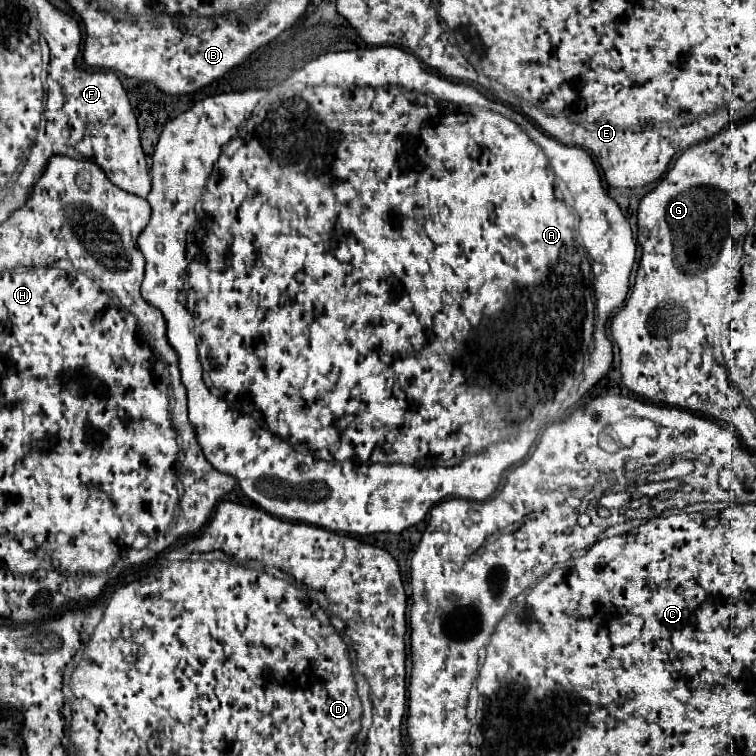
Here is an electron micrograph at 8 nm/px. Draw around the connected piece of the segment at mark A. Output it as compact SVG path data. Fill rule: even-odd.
M377 46L377 47L372 47L372 48L361 48L361 50L349 50L349 51L336 51L336 52L329 52L329 54L323 54L323 56L319 56L319 58L315 58L315 60L313 60L313 62L309 62L309 64L305 64L305 66L303 66L303 68L301 68L301 70L299 70L299 72L297 72L297 74L295 74L295 76L293 76L293 78L289 78L289 80L287 80L287 82L285 82L285 84L283 84L283 86L277 86L277 88L273 88L273 90L260 90L260 89L249 89L249 90L245 90L245 91L236 91L236 92L229 92L229 94L217 94L217 96L209 96L209 98L205 98L205 100L201 100L201 102L197 102L197 104L193 104L193 106L191 106L191 108L189 108L189 110L187 110L187 112L183 112L183 114L179 114L179 116L177 116L177 118L175 118L175 120L171 120L171 122L167 122L167 124L165 124L165 128L163 128L163 132L161 132L161 136L159 136L159 142L157 142L157 146L155 146L155 154L153 154L153 166L151 166L151 182L153 182L153 186L151 186L151 192L149 192L149 196L147 196L147 202L149 202L149 204L151 204L151 208L153 208L153 214L151 214L151 220L149 220L149 224L147 224L147 226L145 226L145 230L143 230L143 232L141 232L141 234L139 234L139 248L141 248L141 252L143 252L143 256L145 256L145 260L147 260L147 266L145 266L145 280L143 280L143 284L141 284L141 296L143 296L143 298L145 298L145 300L147 300L147 302L149 302L149 304L153 304L153 306L157 306L157 308L159 308L159 310L161 310L161 312L163 312L163 316L165 316L165 322L167 322L167 338L169 338L169 344L171 344L171 346L173 346L173 348L175 348L175 352L177 352L177 354L179 354L179 370L181 370L181 380L183 380L183 384L185 384L185 388L187 388L187 396L189 396L189 420L191 420L191 424L193 424L193 426L195 426L195 430L197 430L197 440L199 440L199 444L201 444L201 448L203 448L203 454L205 454L205 458L207 458L207 460L209 460L209 464L211 464L211 466L213 466L213 468L215 468L215 470L219 470L219 472L225 472L225 474L231 474L231 476L235 476L235 478L237 478L237 482L239 482L239 486L241 486L241 490L243 490L243 492L245 492L245 494L247 494L247 496L249 496L249 498L251 498L251 500L253 500L253 502L257 502L257 504L259 504L259 506L261 506L261 508L263 508L263 510L265 510L265 512L269 512L269 514L273 514L273 516L279 516L279 518L285 518L285 520L293 520L293 522L305 522L305 524L313 524L313 526L321 526L321 528L327 528L327 530L331 530L331 532L337 532L337 533L342 533L342 534L345 534L345 532L347 532L347 535L354 535L354 536L363 536L363 535L368 535L368 534L375 534L375 532L395 532L395 534L397 534L397 532L403 532L403 530L405 530L405 528L409 528L409 526L415 526L415 524L417 524L417 522L421 522L421 520L423 520L423 518L425 518L425 516L427 516L427 512L429 512L429 510L431 510L431 508L433 508L433 504L437 504L437 502L441 502L441 500L445 500L445 498L465 498L465 500L487 500L487 498L489 498L489 496L491 496L491 494L493 494L493 492L495 492L495 488L497 488L497 484L499 484L499 480L501 480L501 474L503 474L503 472L505 472L505 470L507 470L507 468L509 468L509 466L513 466L513 464L519 464L519 462L521 462L521 460L523 460L523 458L525 458L525 456L527 456L527 452L529 452L529 448L531 448L531 444L533 444L533 442L535 442L535 440L536 440L536 438L538 438L538 436L539 436L539 433L540 433L540 432L541 432L541 431L542 431L542 429L544 429L544 428L545 428L545 427L546 427L546 426L547 426L547 425L548 425L548 424L550 424L550 423L553 423L553 422L556 422L556 421L560 421L560 420L562 420L562 419L563 419L563 418L564 418L564 416L565 416L565 414L566 414L566 413L567 413L567 410L568 410L568 409L570 409L570 408L572 408L572 407L574 407L574 406L575 406L575 404L576 404L576 403L577 403L577 402L578 402L578 401L579 401L579 400L580 400L580 399L581 399L581 398L582 398L582 396L583 396L583 395L584 395L584 394L586 394L586 393L587 393L587 392L588 392L588 391L589 391L589 390L590 390L590 389L591 389L591 388L592 388L592 387L594 387L594 386L595 386L595 385L596 385L596 384L597 384L597 383L598 383L598 381L599 381L599 380L601 380L601 379L602 379L602 378L603 378L603 377L604 377L604 376L605 376L605 375L606 375L606 374L607 374L607 372L608 372L608 370L609 370L609 368L611 368L611 360L613 360L613 354L611 354L611 340L609 340L609 338L607 338L607 334L605 334L605 324L607 324L607 320L609 320L609 318L611 318L611 314L613 314L613 312L615 312L615 310L617 310L617 308L619 308L619 306L621 306L621 304L623 304L623 300L625 300L625 296L627 296L627 292L629 292L629 276L631 276L631 268L633 268L633 262L635 262L635 248L637 248L637 246L635 246L635 240L633 240L633 232L631 232L631 226L629 226L629 222L627 222L627 218L625 218L625 216L623 216L623 212L621 212L621 208L619 208L619 206L617 206L617 202L615 202L615 200L613 200L613 198L611 198L611 196L609 196L609 194L607 194L607 190L605 190L605 188L603 188L603 184L601 184L601 176L599 176L599 172L597 172L597 168L595 168L595 164L593 164L593 160L591 160L591 156L589 156L589 154L587 154L587 152L585 152L585 150L583 150L583 148L577 148L577 146L567 146L567 144L563 144L563 142L559 142L559 140L555 140L555 138L551 138L551 136L549 136L549 135L547 135L547 134L545 134L545 133L544 133L544 132L543 132L543 131L541 131L541 130L540 130L540 129L539 129L539 128L538 128L538 127L537 127L537 126L536 126L536 125L534 125L534 124L533 124L533 123L532 123L532 122L531 122L531 121L530 121L530 120L528 120L528 119L527 119L527 117L525 117L525 116L524 116L524 115L522 115L522 114L521 114L521 113L519 113L519 112L518 112L518 111L516 111L516 112L517 112L517 113L515 113L515 112L513 112L513 111L514 111L514 110L515 110L515 109L513 109L513 108L509 108L509 106L505 106L505 104L499 104L499 102L495 102L495 100L489 100L489 98L487 98L487 96L485 96L485 94L483 94L483 92L479 92L479 90L477 90L477 88L475 88L475 86L471 86L471 84L465 84L465 82L453 82L453 80L447 80L447 78L443 78L443 76L439 76L439 74L437 74L437 72L433 72L433 70L427 70L427 68L425 68L425 66L423 66L423 64L421 64L421 60L419 60L419 58L417 58L417 56L415 56L415 54L413 54L413 52L407 52L407 50L401 50L401 48L395 48L395 46ZM487 106L499 106L499 112L491 112L491 110L487 110ZM199 200L201 200L201 210L203 210L203 218L201 218L201 220L199 220L199 222L195 222L195 218L197 218L197 216L195 216L195 204L197 204L197 202L199 202ZM187 272L189 272L189 284L191 284L191 288L189 288L189 292L187 292L187 296L189 296L189 302L187 302L187 306L189 306L189 312L191 312L191 314L189 314L189 312L187 312L187 306L186 306L186 280L185 280L185 279L187 279ZM513 288L529 288L529 290L525 290L525 294L521 294L521 302L513 302L513 310L505 310L505 306L509 306L509 302L510 302L510 299L511 299L511 293L512 293L512 291L513 291ZM585 326L589 326L589 344L587 344L587 342L585 342L585 336L583 336L583 334L585 334ZM585 357L586 357L586 358L587 358L587 359L589 359L589 364L587 364L587 366L586 366L586 368L584 368L584 369L583 369L583 367L584 367L584 360L585 360ZM199 358L201 358L201 360L203 360L203 362L207 362L207 370L209 370L209 378L211 378L211 382L213 382L213 386L215 386L215 388L217 388L217 390L219 390L219 394L221 394L221 396L223 396L223 400L221 400L221 398L217 398L217 396L213 396L213 394L211 394L211 390L209 390L209 388L207 388L207 386L205 386L205 382L203 382L203 376L201 376L201 374L203 374L203 368L201 368L201 362L200 362L200 360L199 360ZM465 454L473 454L473 456L469 456L469 458L465 458L465 460L463 460L463 462L461 462L461 464L457 464L457 465L455 465L455 466L449 466L449 467L442 467L442 466L438 466L438 465L432 465L432 466L430 466L430 467L429 467L429 466L428 466L428 467L425 467L425 466L420 466L420 465L417 465L417 466L416 466L416 465L410 465L410 466L405 466L405 464L417 464L417 462L421 462L421 460L449 460L449 458L461 458L461 456L465 456Z

